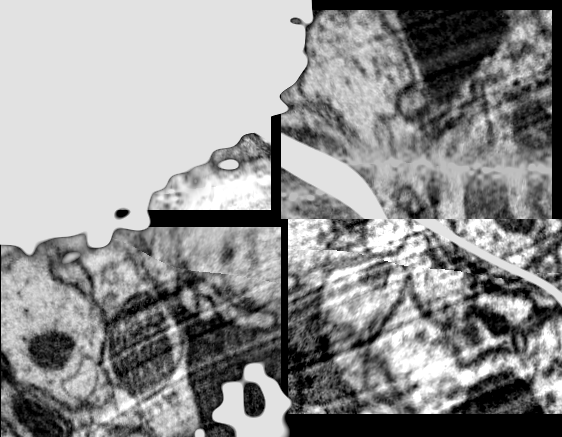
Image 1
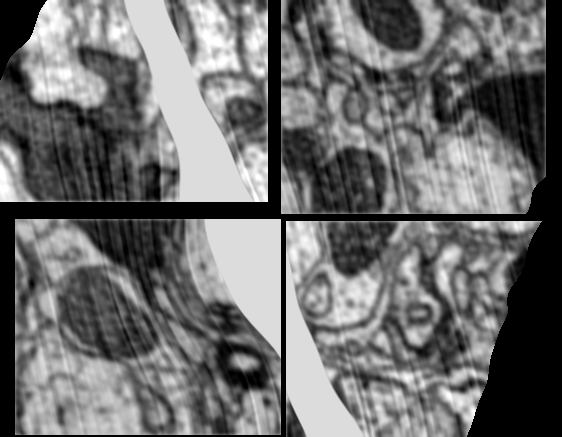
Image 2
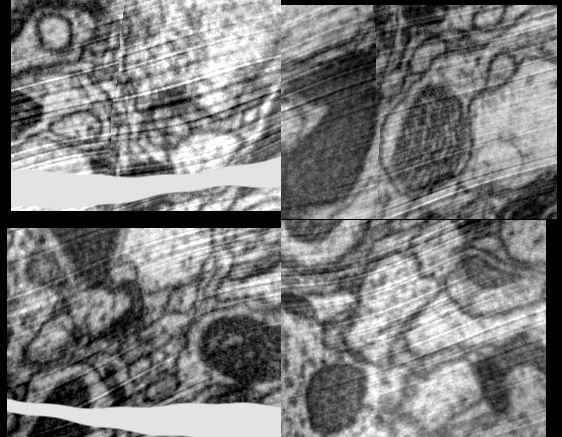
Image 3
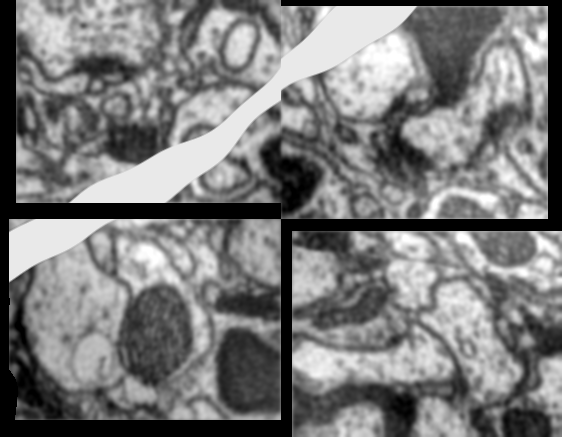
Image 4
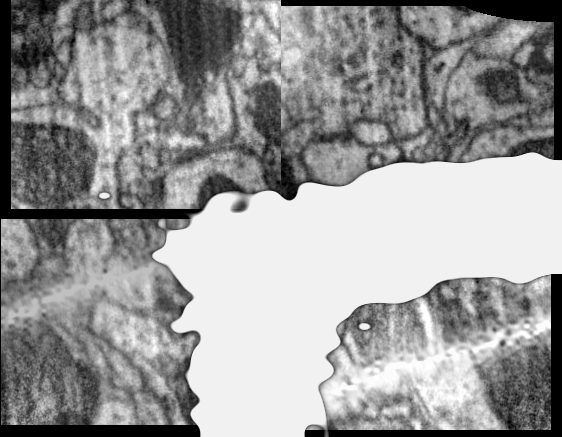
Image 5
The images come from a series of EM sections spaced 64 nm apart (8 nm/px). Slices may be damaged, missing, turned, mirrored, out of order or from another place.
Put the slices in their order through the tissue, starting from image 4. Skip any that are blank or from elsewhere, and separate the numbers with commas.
4, 3, 2, 1, 5

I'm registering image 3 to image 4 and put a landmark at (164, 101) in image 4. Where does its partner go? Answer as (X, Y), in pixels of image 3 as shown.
(118, 130)

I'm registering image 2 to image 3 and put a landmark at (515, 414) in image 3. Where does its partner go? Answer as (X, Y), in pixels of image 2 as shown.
(71, 66)

